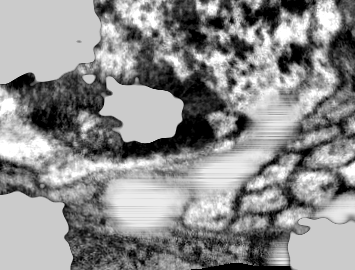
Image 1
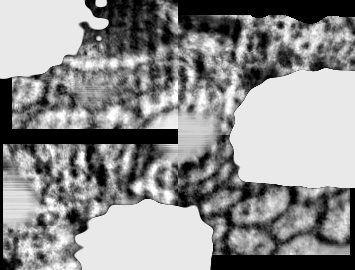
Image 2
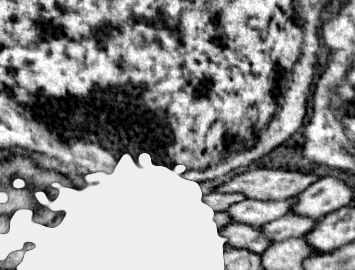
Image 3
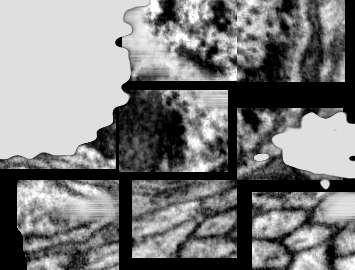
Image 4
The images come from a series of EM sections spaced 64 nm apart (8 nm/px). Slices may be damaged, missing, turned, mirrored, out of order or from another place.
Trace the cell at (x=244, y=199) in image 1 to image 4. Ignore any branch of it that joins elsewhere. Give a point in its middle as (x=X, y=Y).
(x=208, y=250)

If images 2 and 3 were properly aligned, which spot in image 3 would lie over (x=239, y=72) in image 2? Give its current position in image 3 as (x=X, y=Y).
(x=82, y=28)

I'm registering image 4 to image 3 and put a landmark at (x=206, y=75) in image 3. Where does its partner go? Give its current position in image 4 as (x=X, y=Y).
(x=213, y=63)

